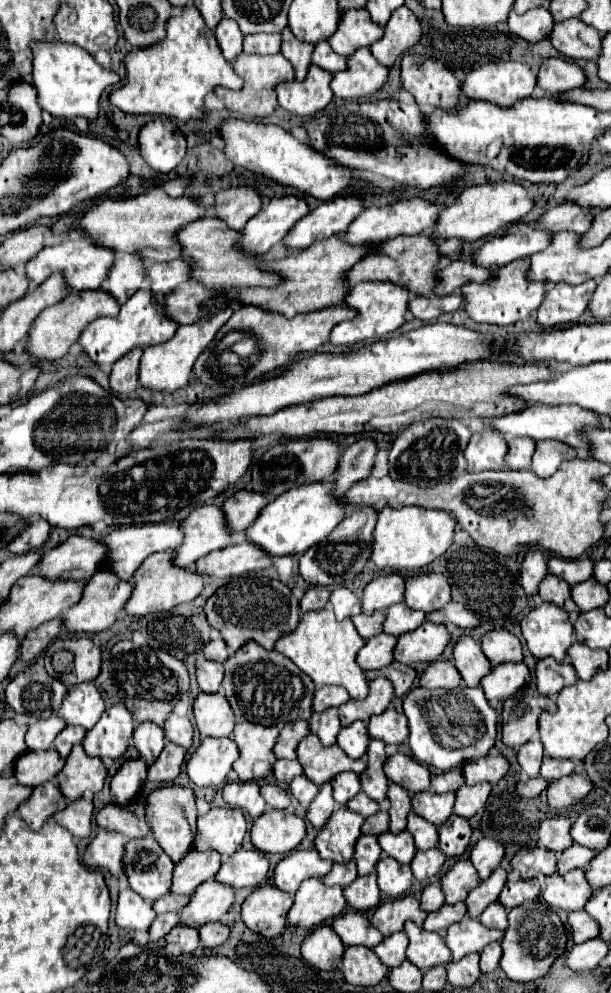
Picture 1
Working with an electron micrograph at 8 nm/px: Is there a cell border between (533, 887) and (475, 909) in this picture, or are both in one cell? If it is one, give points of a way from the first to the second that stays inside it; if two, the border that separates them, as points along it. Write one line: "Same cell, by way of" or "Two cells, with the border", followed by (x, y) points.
Two cells, with the border (498, 901), (500, 893), (503, 891), (504, 885), (508, 880)

